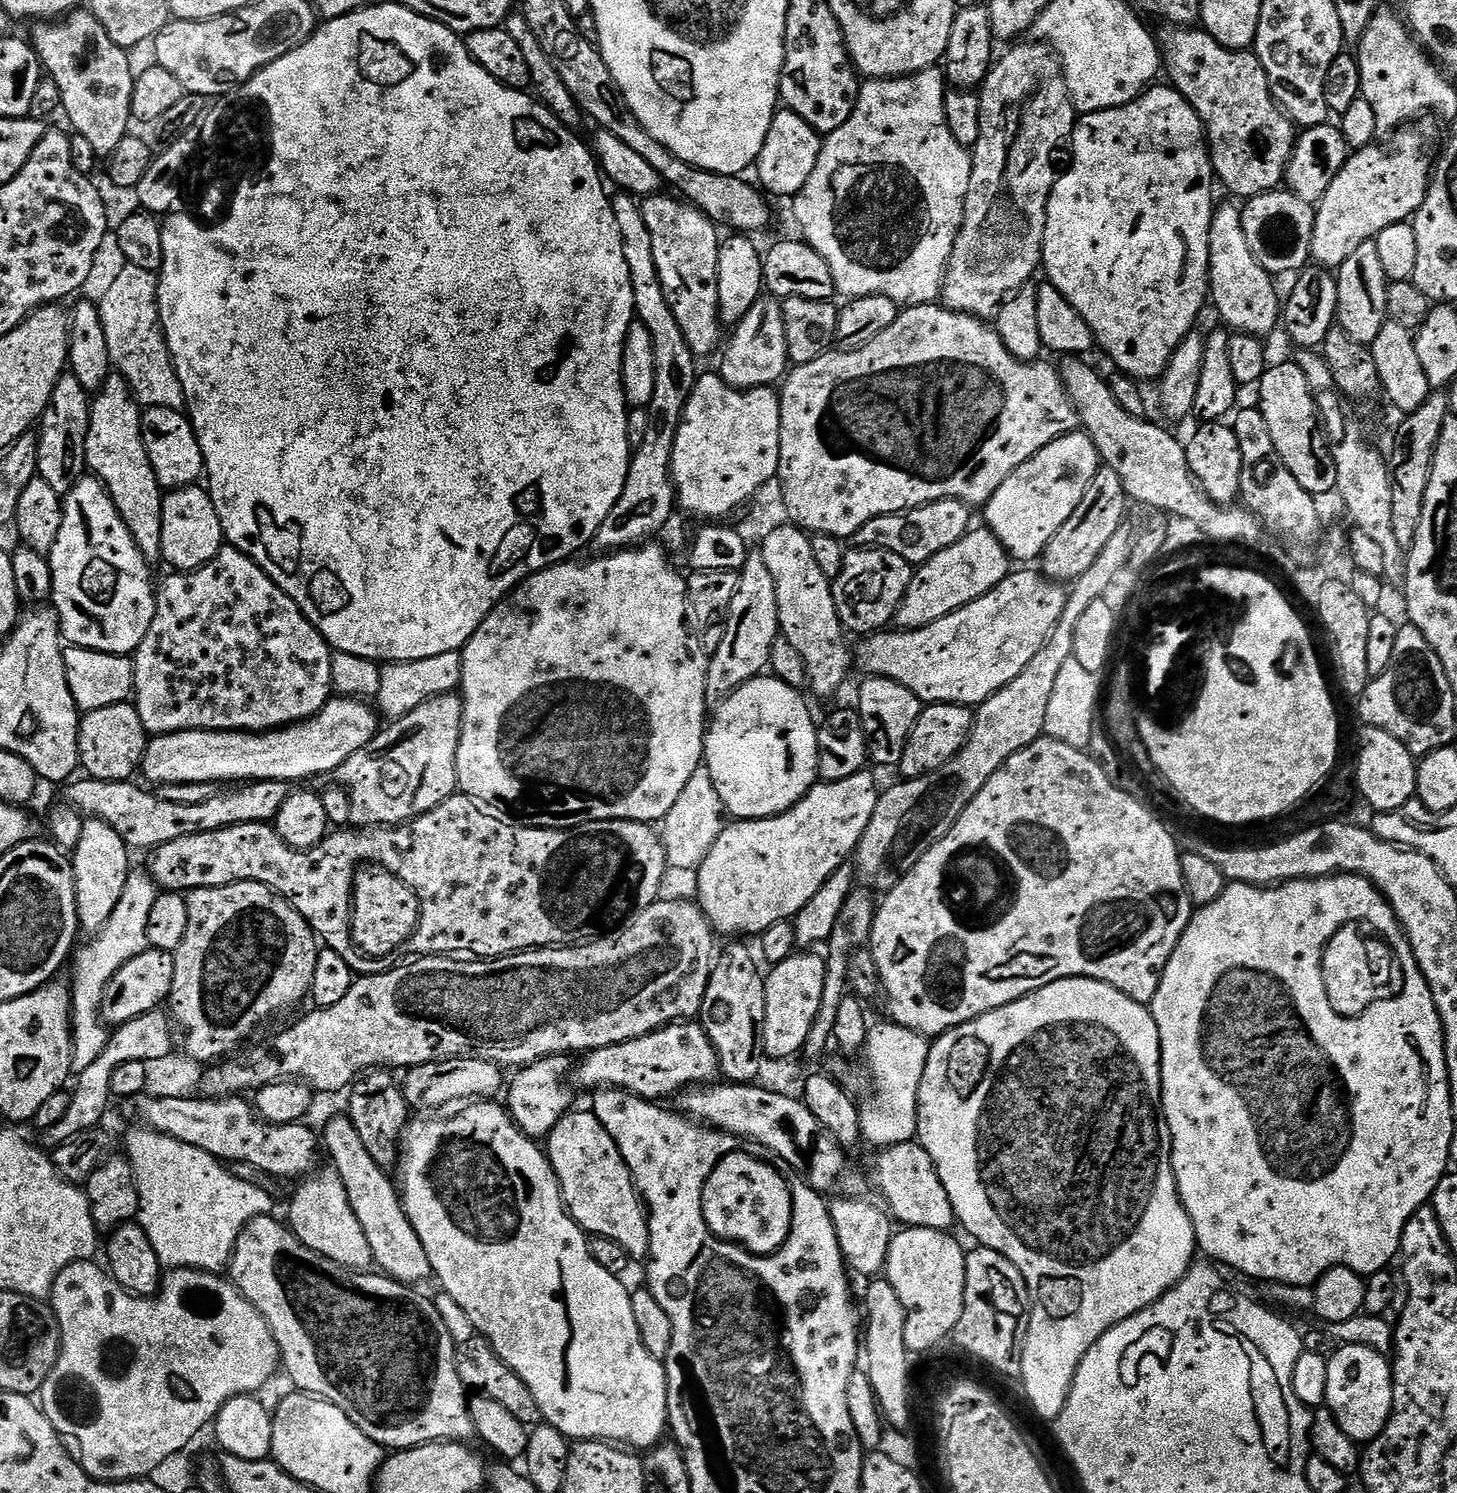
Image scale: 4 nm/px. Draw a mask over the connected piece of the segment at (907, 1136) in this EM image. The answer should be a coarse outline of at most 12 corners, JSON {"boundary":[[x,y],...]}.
{"boundary":[[873,1023],[876,1098],[860,1134],[876,1150],[917,1139],[929,1037]]}

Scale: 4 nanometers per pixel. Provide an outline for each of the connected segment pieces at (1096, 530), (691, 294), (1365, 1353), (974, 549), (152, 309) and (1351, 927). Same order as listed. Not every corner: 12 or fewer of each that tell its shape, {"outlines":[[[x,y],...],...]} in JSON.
{"outlines":[[[1107,466],[1042,557],[1043,575],[1075,582],[1126,522],[1122,478]],[[675,195],[640,200],[658,278],[698,358],[719,349],[721,233]],[[1345,1344],[1327,1357],[1326,1406],[1357,1442],[1392,1413],[1389,1357]],[[987,526],[913,571],[895,627],[921,628],[1010,575]],[[126,264],[98,304],[141,407],[187,407],[155,273]],[[1347,924],[1322,958],[1326,998],[1360,1016],[1404,988],[1400,961],[1369,924]]]}

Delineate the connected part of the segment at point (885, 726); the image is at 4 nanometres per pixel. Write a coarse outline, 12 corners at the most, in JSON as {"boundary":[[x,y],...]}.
{"boundary":[[868,676],[858,711],[873,765],[899,765],[922,702]]}

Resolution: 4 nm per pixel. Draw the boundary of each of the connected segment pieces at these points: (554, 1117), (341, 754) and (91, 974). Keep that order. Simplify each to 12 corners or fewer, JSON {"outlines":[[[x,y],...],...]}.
{"outlines":[[[567,1055],[525,1065],[506,1111],[533,1138],[551,1136],[573,1107]],[[337,695],[267,732],[152,736],[152,786],[308,780],[378,731],[367,699]],[[129,875],[114,914],[76,964],[72,1058],[108,1045],[104,992],[148,947],[158,889]]]}

